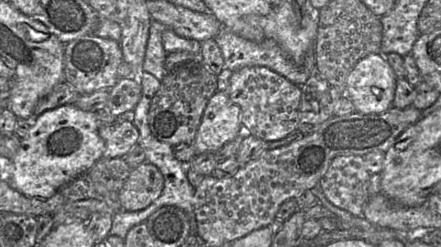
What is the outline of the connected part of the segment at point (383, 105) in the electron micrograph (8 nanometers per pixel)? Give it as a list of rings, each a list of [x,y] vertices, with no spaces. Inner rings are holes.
[[[368,54],[348,74],[345,94],[356,112],[379,114],[393,107],[397,77],[385,56]]]

